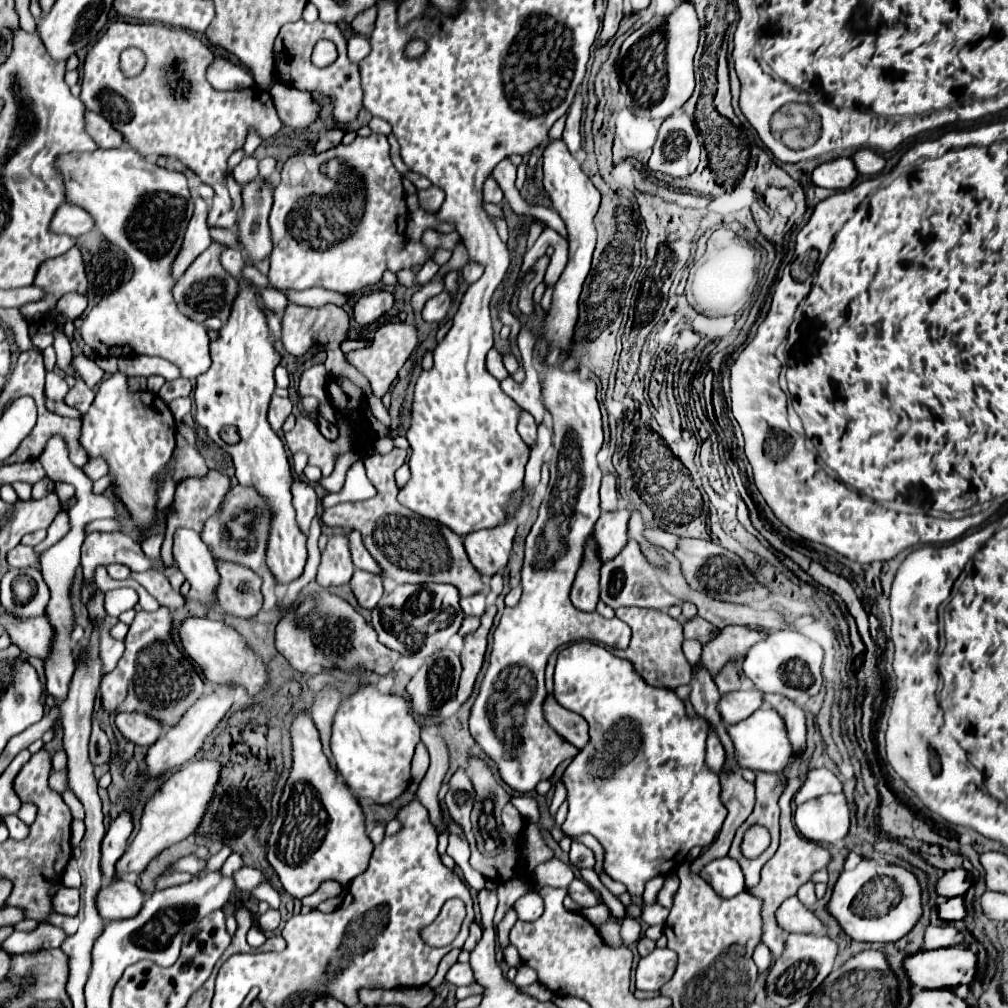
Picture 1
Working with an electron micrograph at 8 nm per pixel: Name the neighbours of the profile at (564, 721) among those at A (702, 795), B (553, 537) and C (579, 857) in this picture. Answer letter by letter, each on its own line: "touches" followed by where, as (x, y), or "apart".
A: touches (578, 714)
B: touches (554, 728)
C: apart

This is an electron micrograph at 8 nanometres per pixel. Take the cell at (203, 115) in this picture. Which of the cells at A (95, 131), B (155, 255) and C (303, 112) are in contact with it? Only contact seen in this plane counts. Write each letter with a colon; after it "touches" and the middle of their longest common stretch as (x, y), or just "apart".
A: touches (110, 124)
B: touches (138, 151)
C: touches (276, 109)

